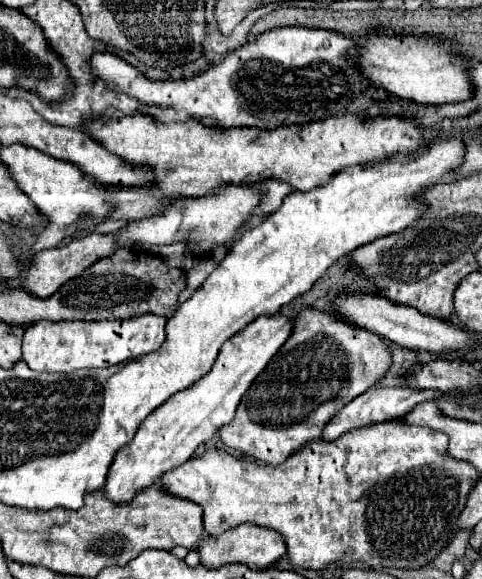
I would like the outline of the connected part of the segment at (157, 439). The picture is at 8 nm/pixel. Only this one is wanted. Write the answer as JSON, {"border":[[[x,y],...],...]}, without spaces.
{"border":[[[275,313],[271,317],[257,317],[255,323],[249,323],[245,331],[241,331],[221,347],[217,363],[203,379],[193,383],[193,387],[179,391],[161,407],[157,407],[157,411],[153,411],[145,419],[145,423],[141,423],[133,441],[117,451],[103,487],[105,497],[117,505],[129,503],[137,497],[139,491],[159,481],[165,471],[171,471],[191,459],[199,445],[209,445],[217,431],[233,421],[237,405],[253,379],[263,371],[263,367],[287,341],[291,331],[289,321],[291,319],[283,313]]]}

